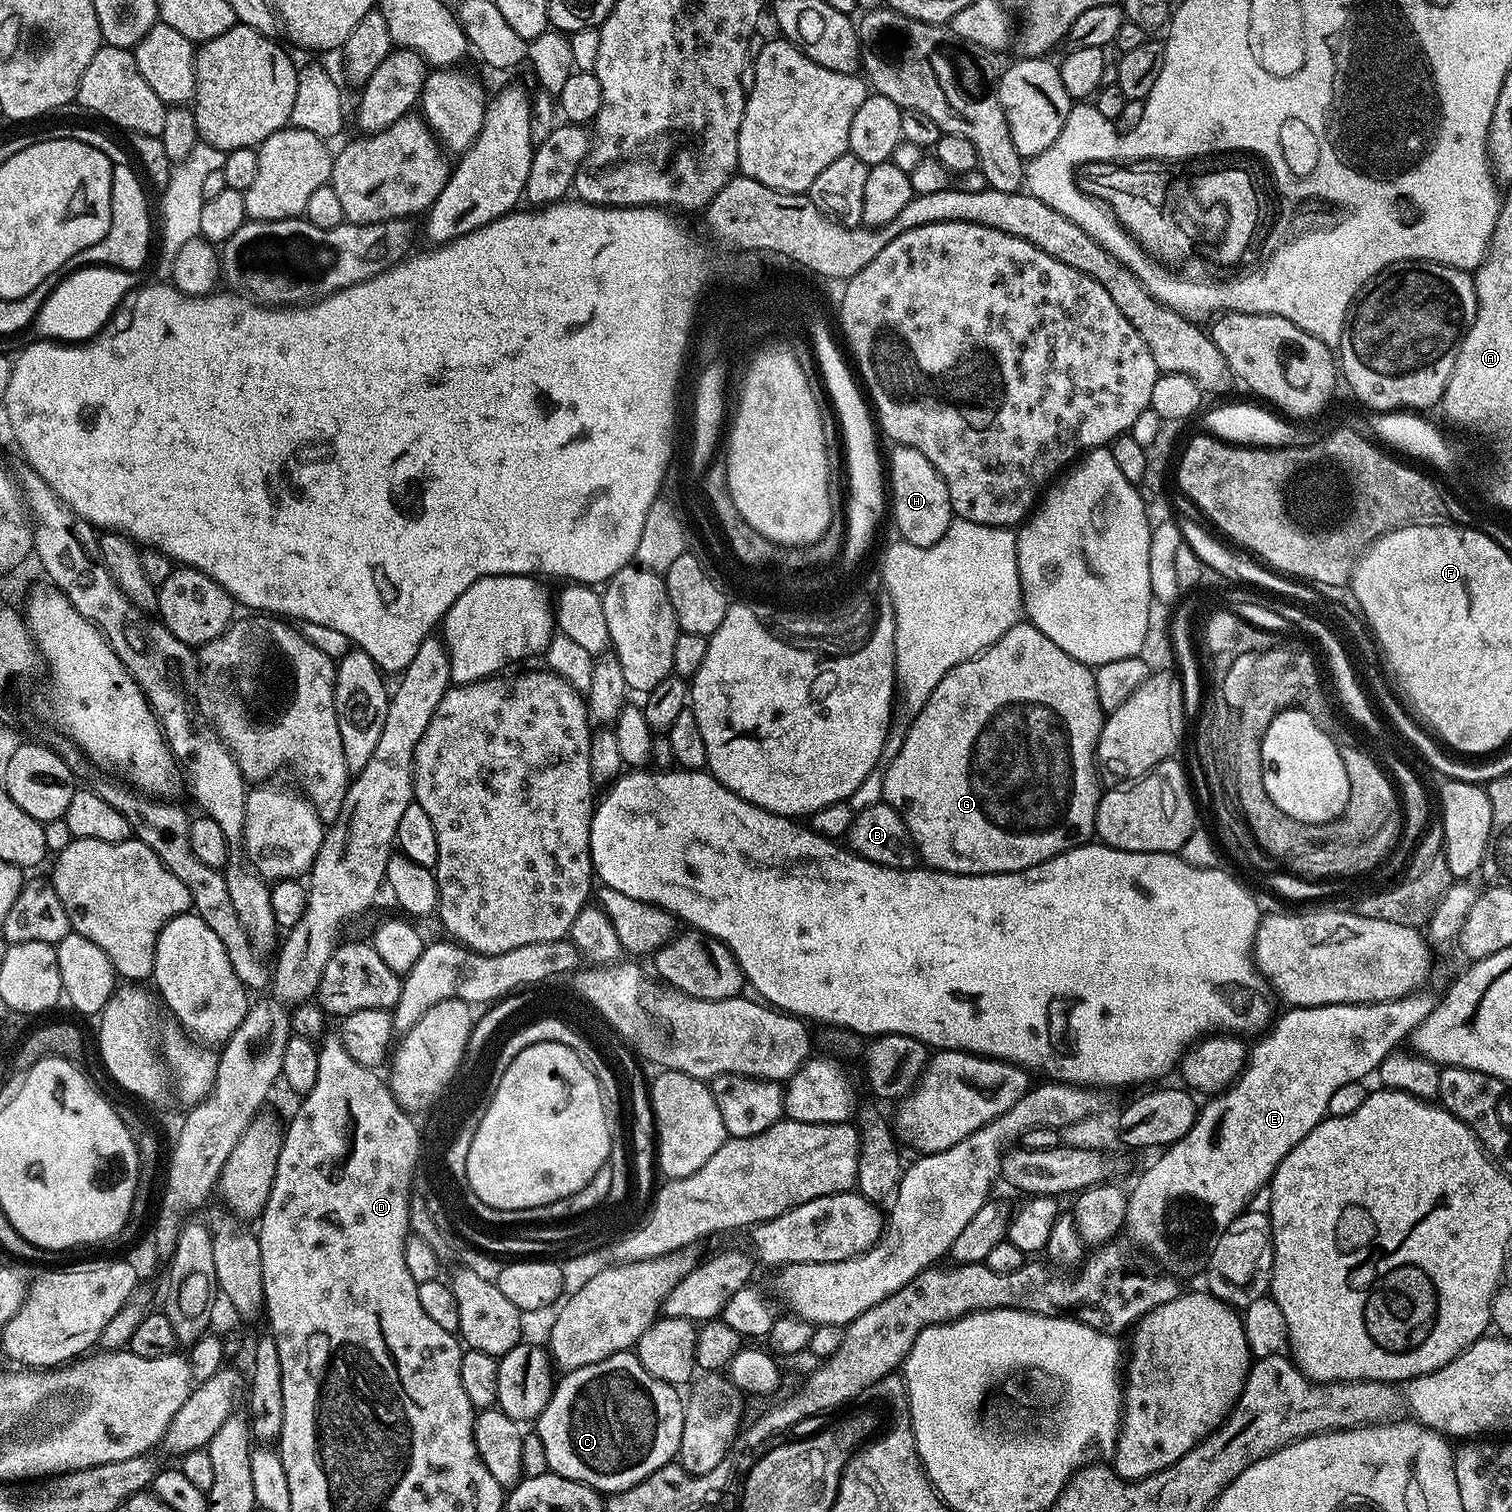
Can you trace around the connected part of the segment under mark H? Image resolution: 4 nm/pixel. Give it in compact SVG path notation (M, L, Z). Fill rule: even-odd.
M907 446L893 447L892 457L886 460L886 476L890 481L890 516L896 519L896 528L903 539L914 546L934 546L952 525L954 513L946 482L938 470L918 450Z

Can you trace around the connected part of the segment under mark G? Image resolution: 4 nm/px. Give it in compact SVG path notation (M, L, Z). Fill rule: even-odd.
M1018 622L1013 628L1006 630L1006 634L1002 634L1002 638L998 638L998 642L994 642L987 650L981 652L979 656L975 656L958 666L954 666L954 670L950 670L946 674L946 678L942 678L942 682L938 682L938 686L934 686L930 698L926 698L924 705L921 706L919 712L915 713L911 719L912 725L909 726L908 733L904 736L904 741L898 744L896 756L894 759L887 761L886 767L888 769L883 769L883 803L891 804L903 816L904 824L908 827L908 833L912 836L912 842L916 845L919 859L927 867L938 872L953 872L959 876L985 876L986 874L994 874L995 872L1021 872L1030 866L1038 866L1042 862L1046 862L1066 850L1087 844L1096 836L1096 807L1100 805L1102 795L1102 788L1096 785L1096 772L1098 773L1096 743L1100 737L1100 731L1104 728L1104 721L1106 719L1105 713L1102 711L1100 703L1096 698L1096 677L1089 665L1078 662L1073 656L1066 654L1066 650L1062 650L1062 646L1054 646L1054 642L1050 642L1050 638L1046 638L1046 634L1042 634L1042 630L1038 630L1030 622Z

